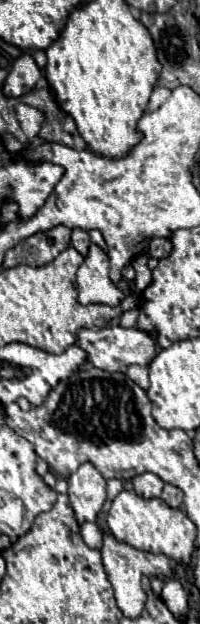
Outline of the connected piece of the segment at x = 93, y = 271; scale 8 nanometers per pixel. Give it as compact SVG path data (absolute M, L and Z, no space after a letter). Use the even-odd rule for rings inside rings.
M96 244L90 246L84 264L78 268L78 292L80 304L118 306L124 300L124 294L110 280L108 256Z

